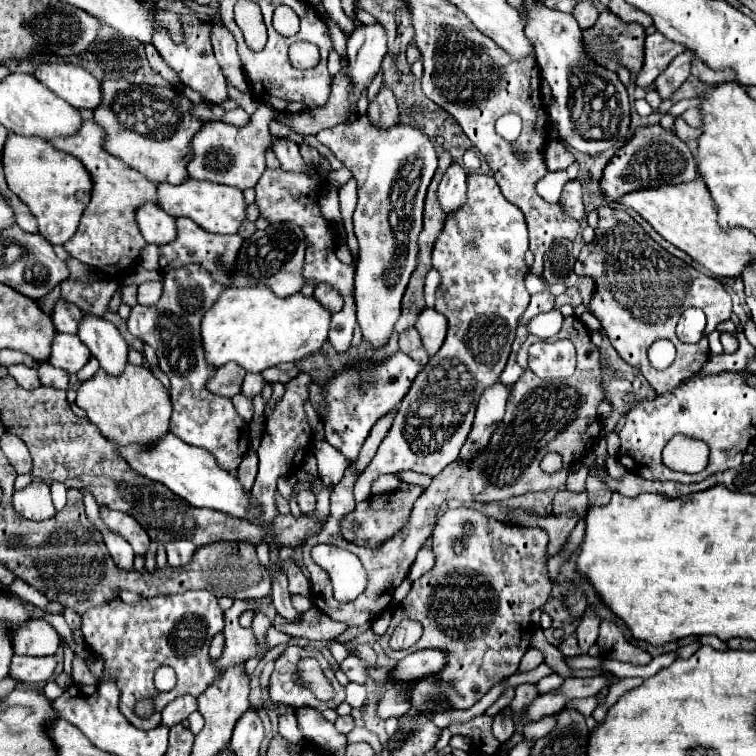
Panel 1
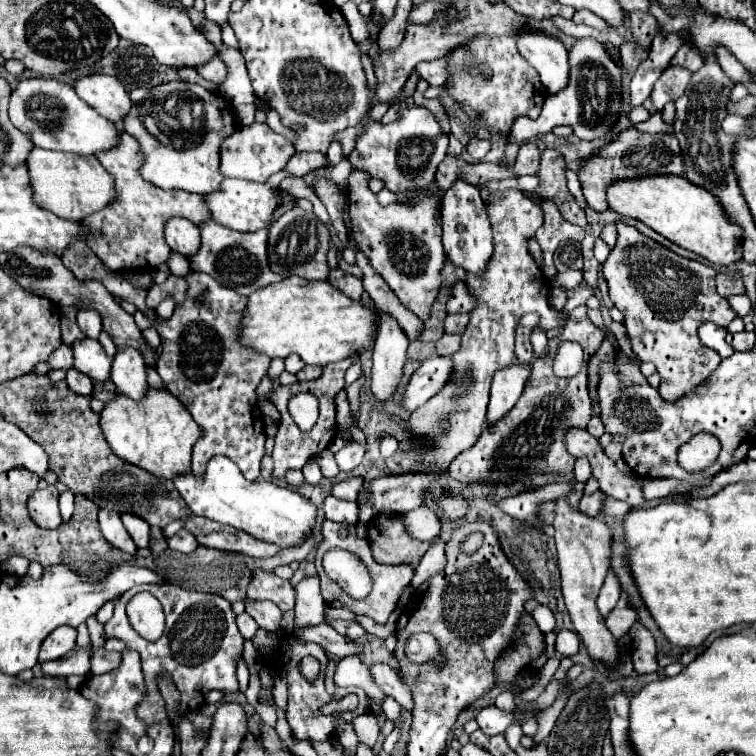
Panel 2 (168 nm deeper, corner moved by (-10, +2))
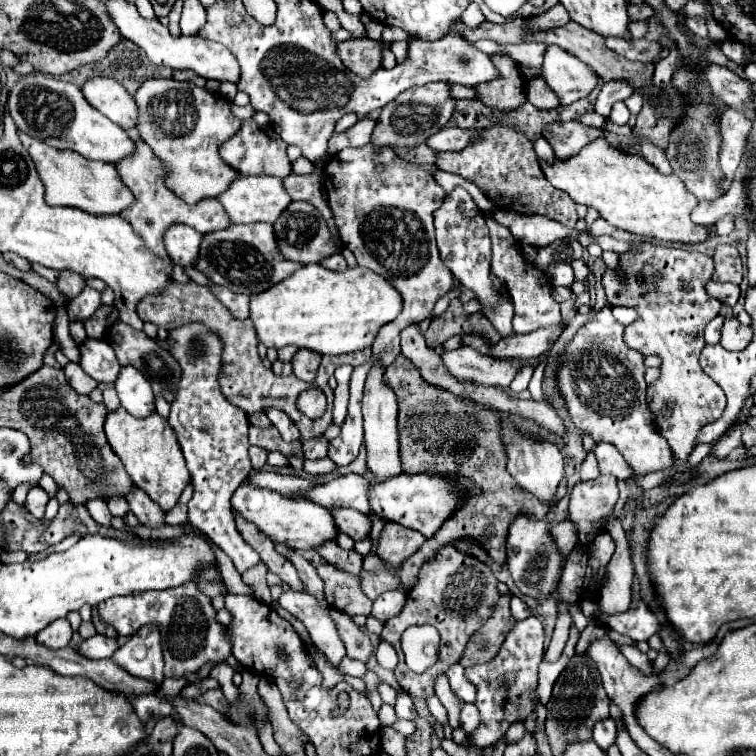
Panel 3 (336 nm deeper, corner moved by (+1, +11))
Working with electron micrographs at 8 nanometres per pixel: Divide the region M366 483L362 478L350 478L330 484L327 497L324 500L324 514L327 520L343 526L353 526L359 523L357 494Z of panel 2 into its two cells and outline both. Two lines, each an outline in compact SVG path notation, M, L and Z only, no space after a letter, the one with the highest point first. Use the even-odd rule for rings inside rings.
M350 478L343 481L337 481L334 484L330 484L330 490L328 488L328 494L342 500L358 501L357 494L362 486L366 486L366 483L362 478Z
M327 495L324 500L324 514L327 520L343 526L353 526L359 523L358 501L349 501Z

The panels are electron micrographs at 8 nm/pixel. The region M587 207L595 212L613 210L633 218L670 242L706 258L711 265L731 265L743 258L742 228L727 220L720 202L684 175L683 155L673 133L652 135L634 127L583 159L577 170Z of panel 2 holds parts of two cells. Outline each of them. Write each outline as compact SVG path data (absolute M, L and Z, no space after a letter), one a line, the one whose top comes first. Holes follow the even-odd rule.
M634 127L620 132L610 144L605 144L596 152L590 153L589 157L581 161L577 170L587 207L592 208L594 213L604 212L607 209L606 191L609 182L660 174L684 175L683 155L676 135L673 133L652 135L639 132Z
M674 174L646 175L609 182L606 191L607 209L622 218L633 218L670 242L706 258L711 265L731 265L743 258L742 228L727 220L720 202L701 186L686 177Z

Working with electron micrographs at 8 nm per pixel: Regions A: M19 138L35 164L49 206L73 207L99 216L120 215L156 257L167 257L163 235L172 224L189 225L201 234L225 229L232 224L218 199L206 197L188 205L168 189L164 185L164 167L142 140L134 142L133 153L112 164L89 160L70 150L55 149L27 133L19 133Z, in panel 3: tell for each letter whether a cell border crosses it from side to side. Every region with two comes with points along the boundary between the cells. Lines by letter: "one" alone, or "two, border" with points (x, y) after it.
A: two, border (114, 164), (114, 169), (118, 176), (133, 195), (133, 201), (118, 214)

